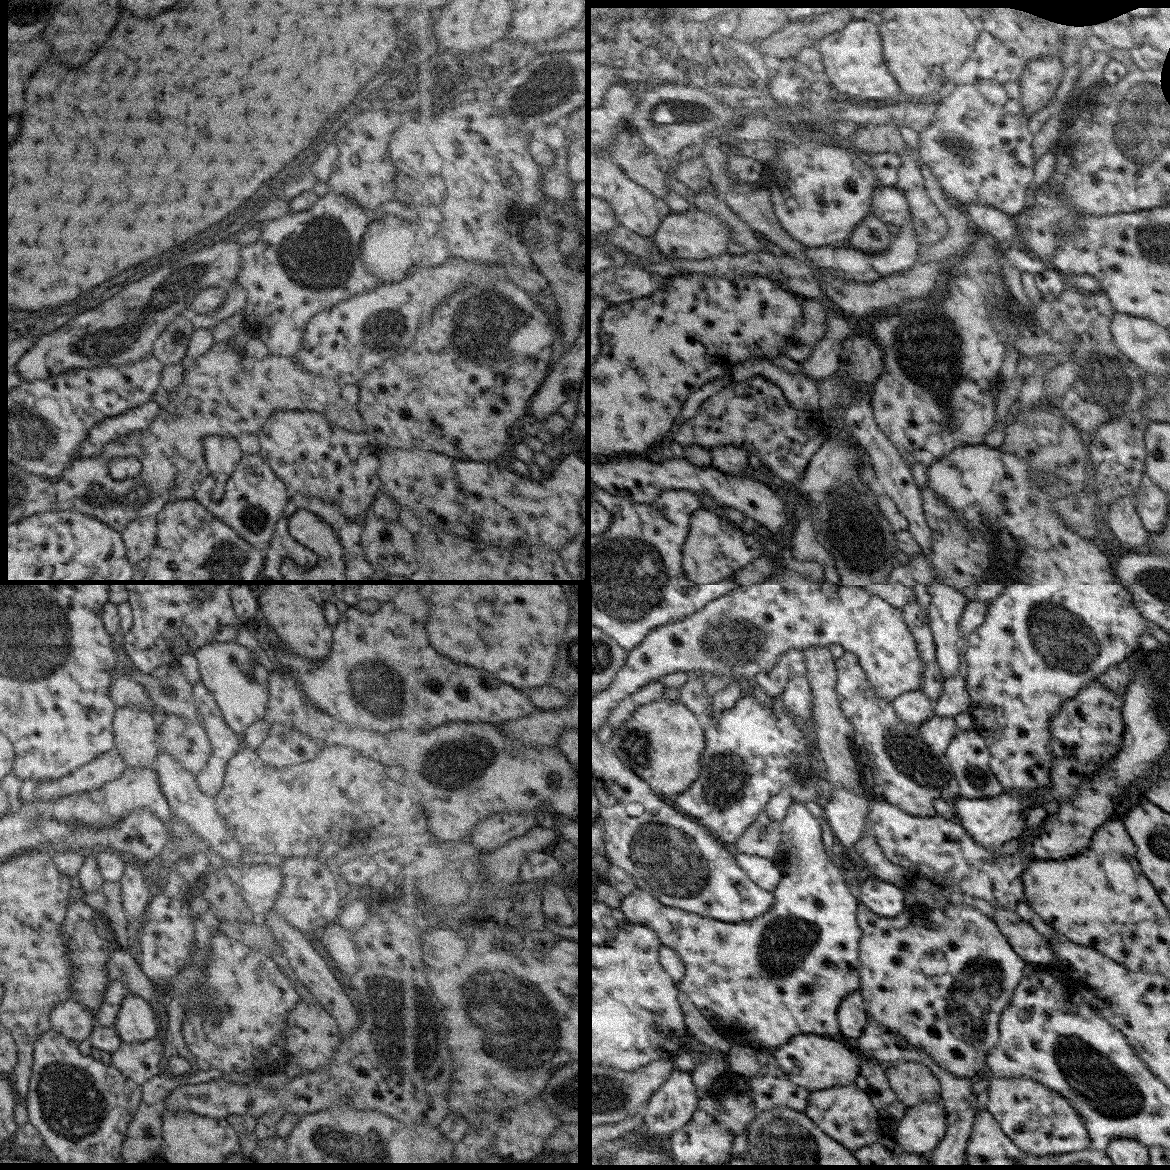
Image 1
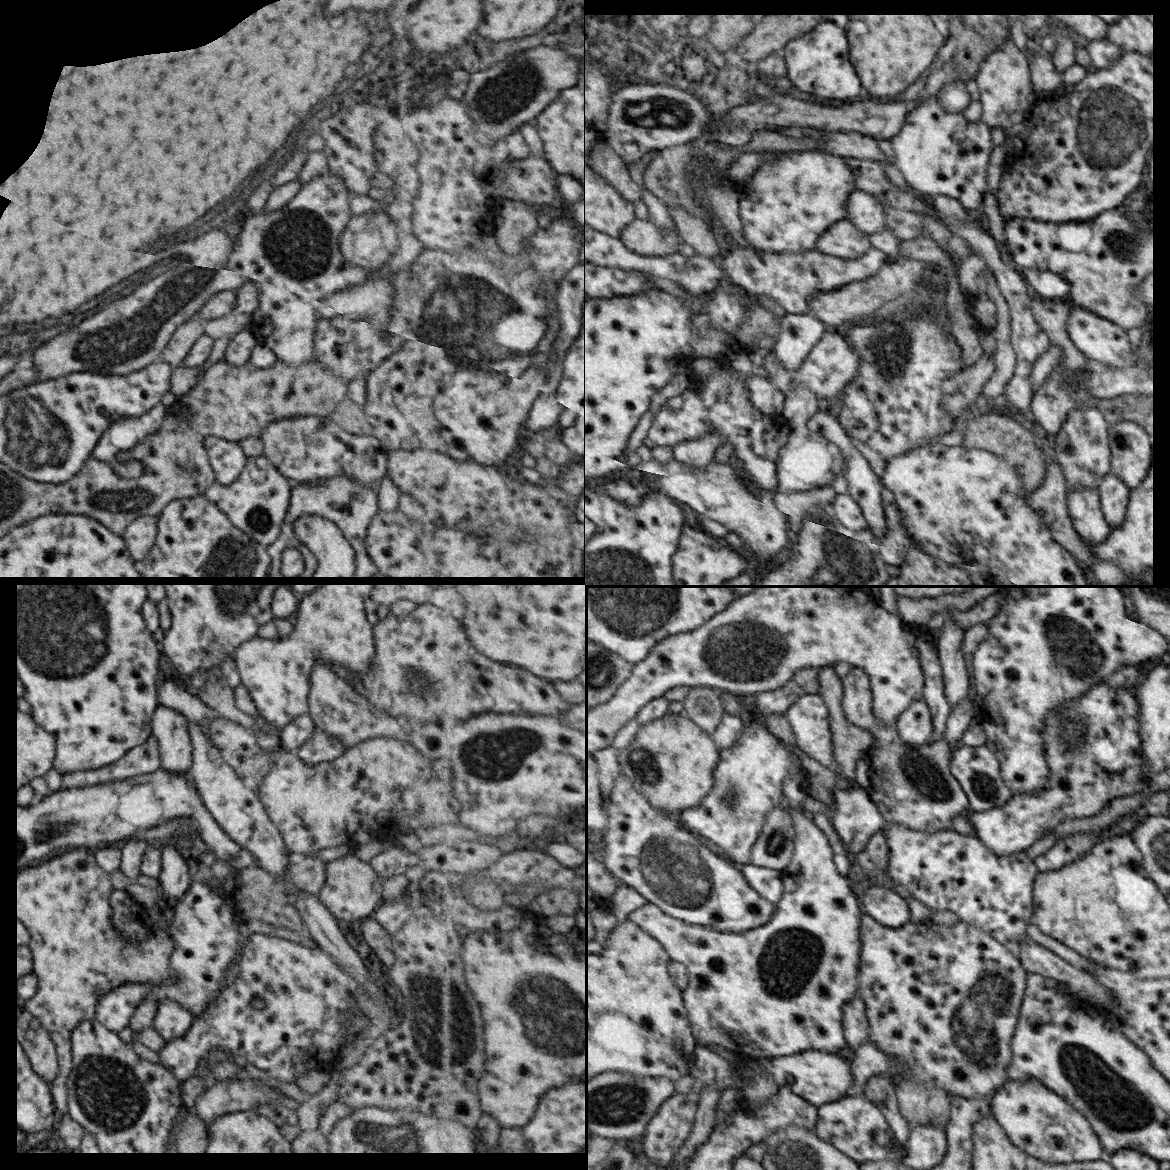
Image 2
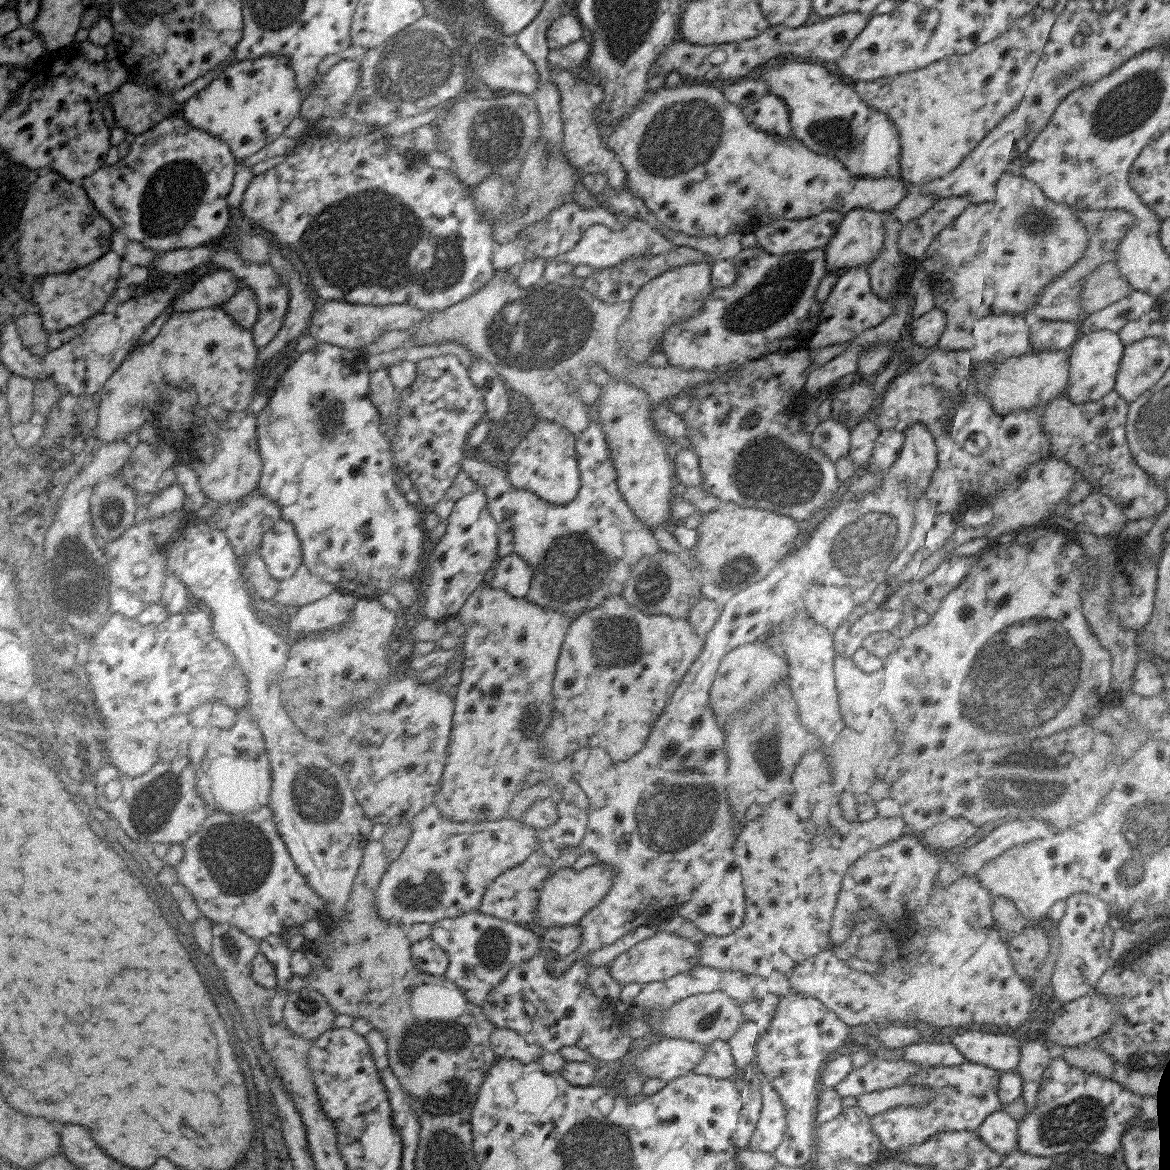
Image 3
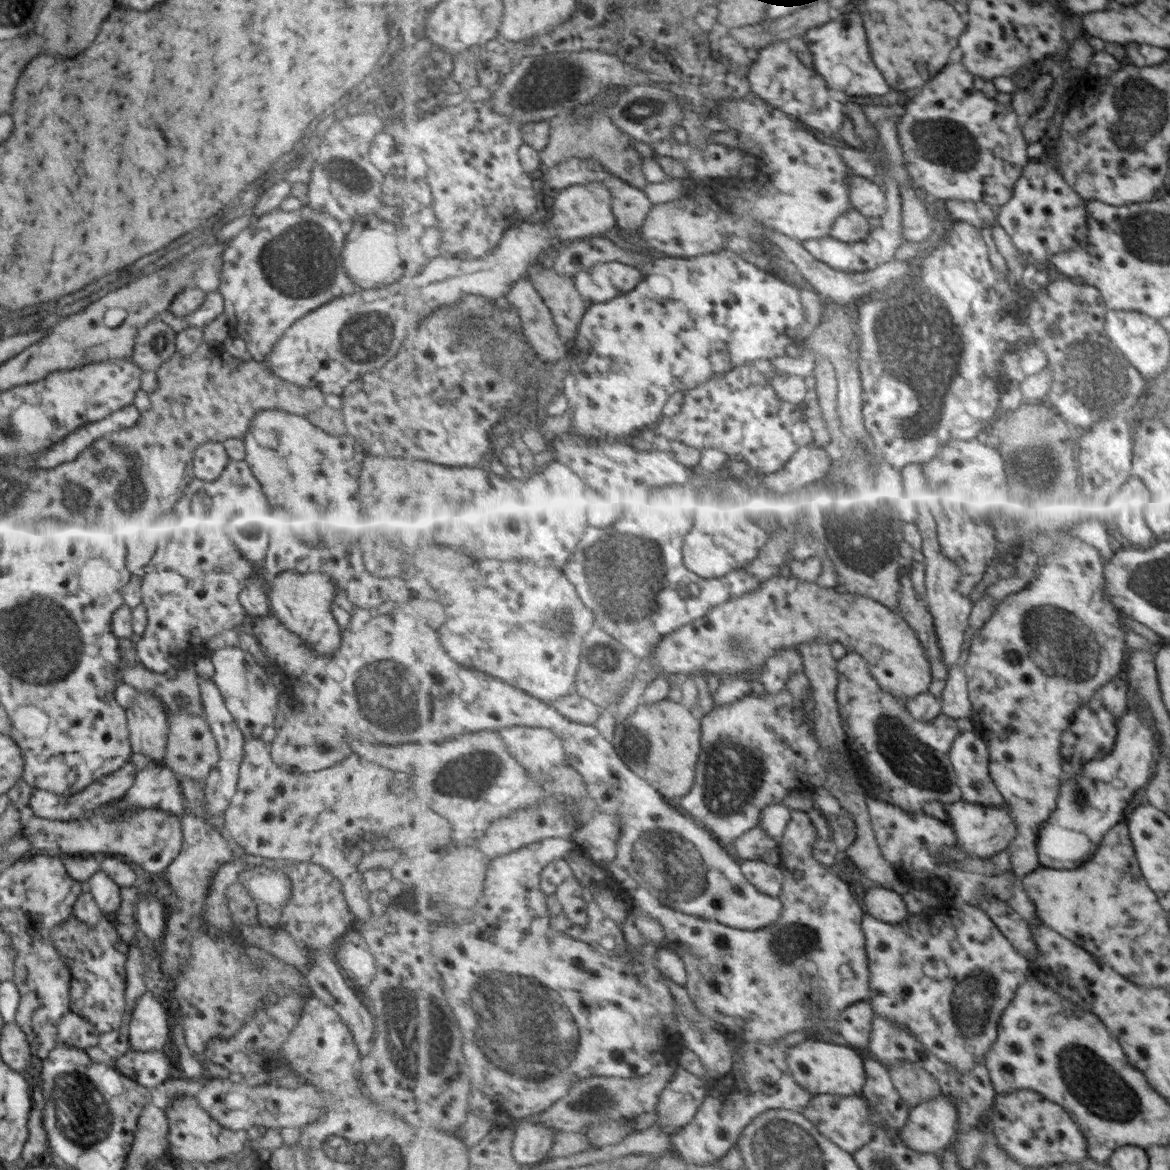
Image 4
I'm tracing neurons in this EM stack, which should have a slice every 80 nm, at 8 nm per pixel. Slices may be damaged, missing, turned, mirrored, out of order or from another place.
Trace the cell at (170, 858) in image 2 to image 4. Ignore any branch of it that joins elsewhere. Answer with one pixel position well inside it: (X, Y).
(149, 915)

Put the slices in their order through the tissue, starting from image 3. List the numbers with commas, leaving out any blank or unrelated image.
3, 4, 1, 2

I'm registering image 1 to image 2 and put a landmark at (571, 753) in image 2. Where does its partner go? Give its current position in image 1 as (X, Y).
(534, 758)

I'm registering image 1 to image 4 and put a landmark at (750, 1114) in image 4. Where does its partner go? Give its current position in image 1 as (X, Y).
(750, 1109)

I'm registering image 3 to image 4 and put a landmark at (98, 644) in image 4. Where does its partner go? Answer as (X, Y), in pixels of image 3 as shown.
(601, 1098)

